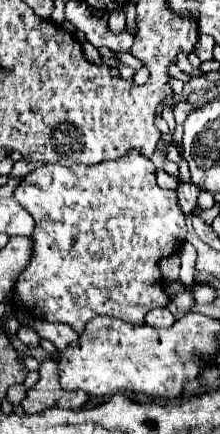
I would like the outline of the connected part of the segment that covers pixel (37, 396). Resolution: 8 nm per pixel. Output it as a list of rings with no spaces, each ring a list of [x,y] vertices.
[[[46,359],[40,365],[38,383],[32,389],[28,389],[20,405],[26,413],[42,413],[44,409],[50,409],[50,407],[80,409],[80,401],[76,401],[74,395],[76,393],[68,393],[60,389],[58,363],[54,359]]]

